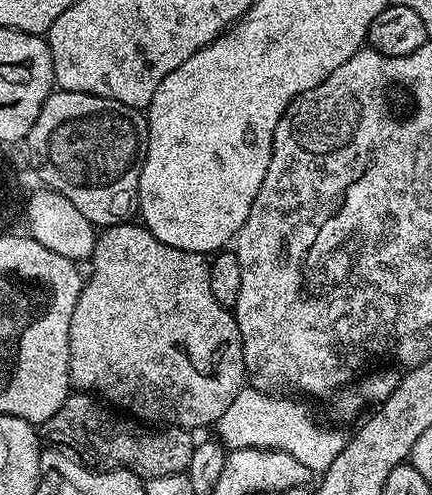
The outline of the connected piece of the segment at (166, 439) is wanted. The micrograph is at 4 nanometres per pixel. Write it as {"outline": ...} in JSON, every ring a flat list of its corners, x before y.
{"outline":[[82,391,72,392,65,403,61,403,57,415,44,421,41,429,45,437,47,432,52,446,70,451,84,466,96,471,130,469,144,479,186,474,197,444,196,438,191,438,194,437,192,430,179,429,175,425,152,427]]}

